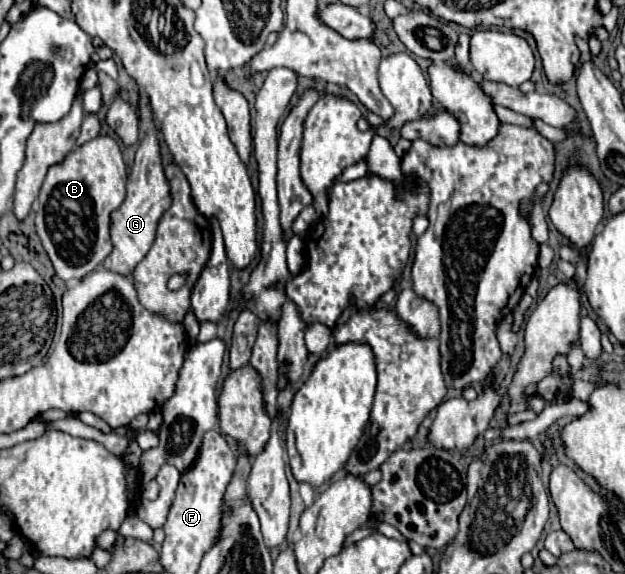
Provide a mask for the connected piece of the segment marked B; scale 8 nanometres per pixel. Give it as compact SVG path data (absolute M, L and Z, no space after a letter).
M110 136L90 140L70 152L62 164L48 170L38 196L36 232L58 278L64 282L80 280L106 260L112 252L110 214L120 208L124 198L126 166L118 142Z

